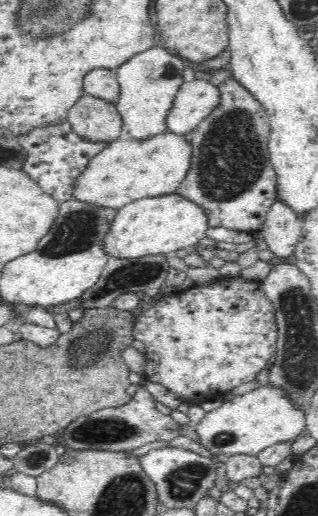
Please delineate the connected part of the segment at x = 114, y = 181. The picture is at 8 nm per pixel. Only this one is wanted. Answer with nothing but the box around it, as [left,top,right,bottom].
[70,130,190,209]

